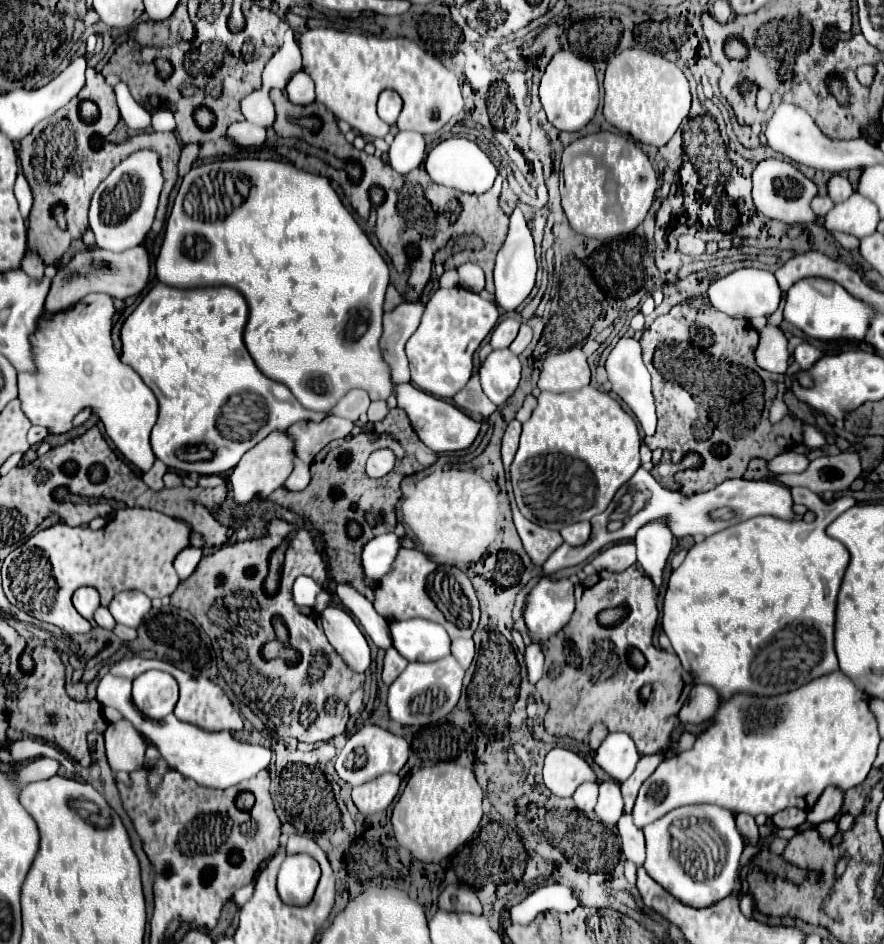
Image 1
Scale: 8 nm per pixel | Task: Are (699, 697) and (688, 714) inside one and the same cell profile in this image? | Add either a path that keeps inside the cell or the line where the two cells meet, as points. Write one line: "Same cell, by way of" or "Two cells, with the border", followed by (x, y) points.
Same cell, by way of (696, 706)

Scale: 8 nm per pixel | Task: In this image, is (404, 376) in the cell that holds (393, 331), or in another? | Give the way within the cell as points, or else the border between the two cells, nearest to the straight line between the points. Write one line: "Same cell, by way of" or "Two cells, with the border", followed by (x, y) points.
Same cell, by way of (392, 354)

